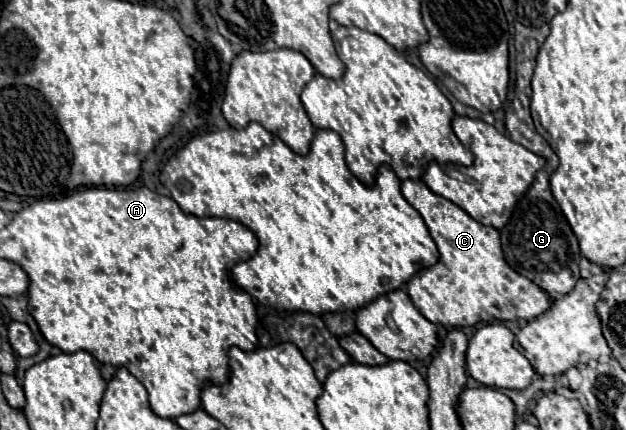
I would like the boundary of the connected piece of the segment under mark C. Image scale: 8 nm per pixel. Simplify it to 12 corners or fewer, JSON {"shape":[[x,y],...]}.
{"shape":[[401,184],[439,262],[407,282],[447,328],[535,320],[543,288],[505,260],[499,232],[429,190]]}

